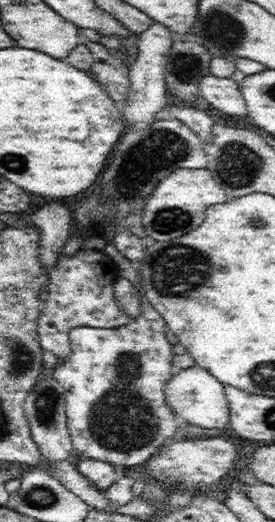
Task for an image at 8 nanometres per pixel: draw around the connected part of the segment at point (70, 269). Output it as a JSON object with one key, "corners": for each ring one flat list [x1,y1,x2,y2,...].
{"corners":[[81,248,70,257,63,257,60,253,55,266,48,269,47,301,44,303,41,318,39,318,37,333,43,351,53,353,61,362,71,356,71,342,68,337,71,329,78,327,118,328,129,324,133,319,120,310,114,297,114,283,120,275,117,264,106,252]]}

